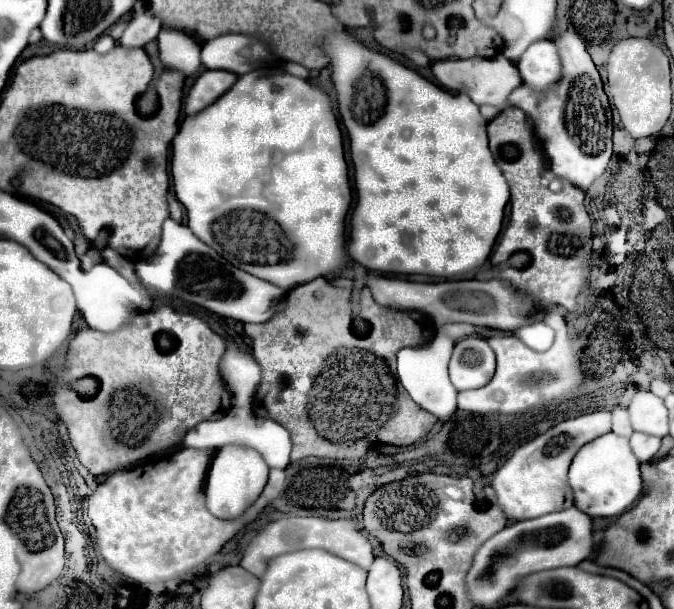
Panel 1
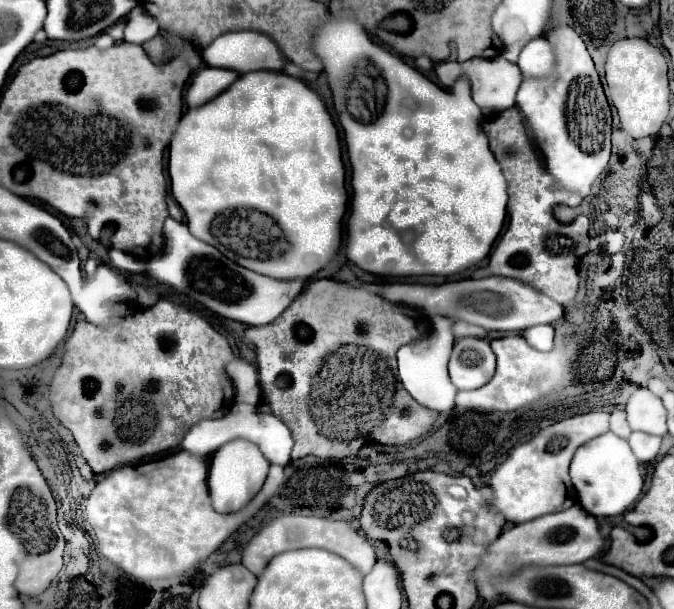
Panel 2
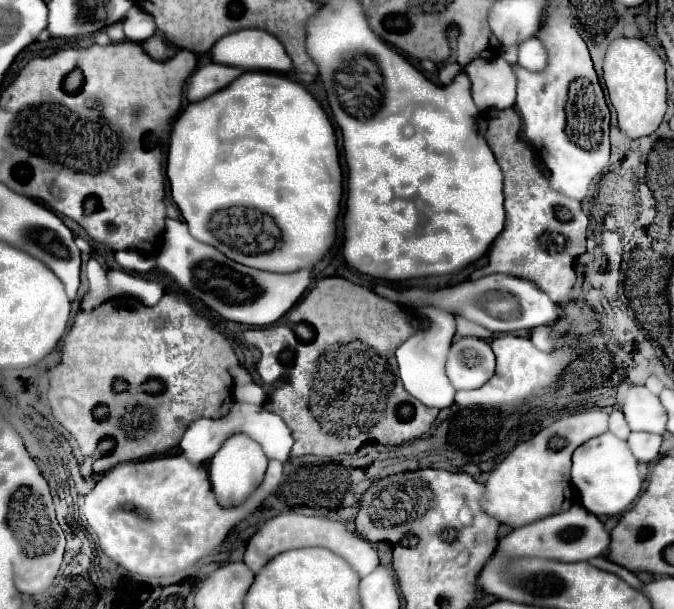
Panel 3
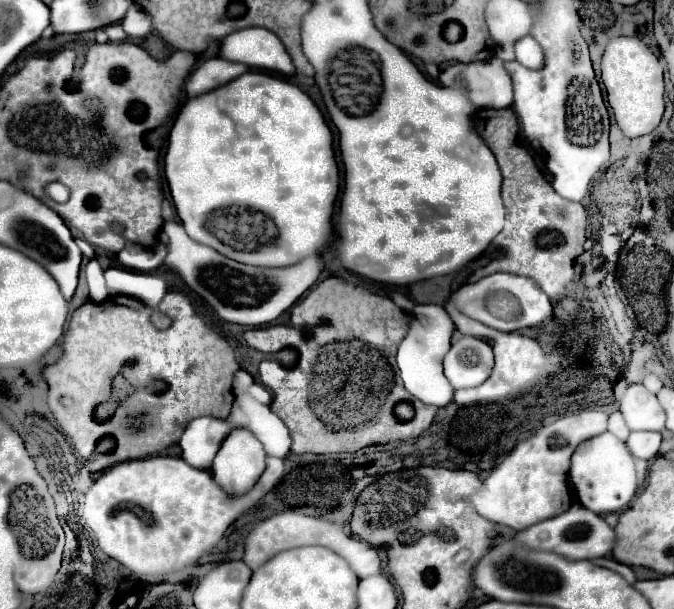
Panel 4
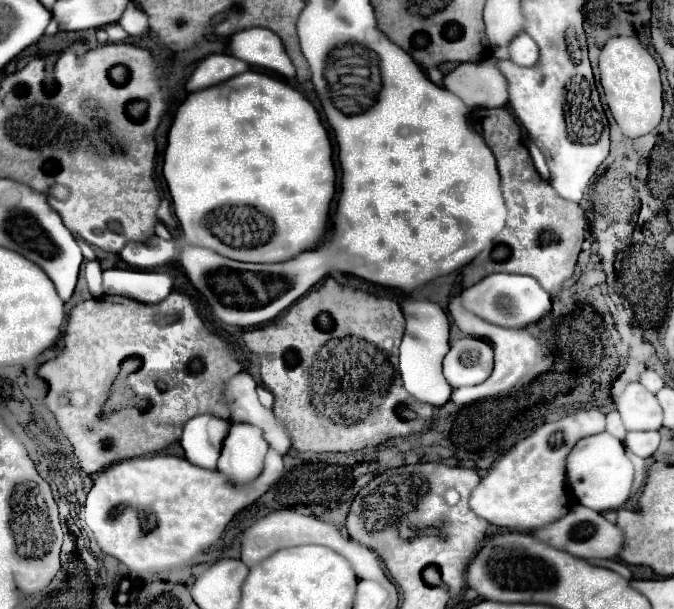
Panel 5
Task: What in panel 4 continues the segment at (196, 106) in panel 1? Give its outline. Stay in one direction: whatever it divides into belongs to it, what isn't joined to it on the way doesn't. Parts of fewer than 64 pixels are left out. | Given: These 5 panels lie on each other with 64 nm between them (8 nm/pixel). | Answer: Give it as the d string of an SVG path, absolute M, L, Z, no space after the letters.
M220 56L210 58L200 68L194 70L190 80L186 82L186 92L188 92L188 96L200 96L204 92L210 92L210 90L222 86L222 84L228 84L230 80L238 78L244 72L248 72L246 64L230 62Z

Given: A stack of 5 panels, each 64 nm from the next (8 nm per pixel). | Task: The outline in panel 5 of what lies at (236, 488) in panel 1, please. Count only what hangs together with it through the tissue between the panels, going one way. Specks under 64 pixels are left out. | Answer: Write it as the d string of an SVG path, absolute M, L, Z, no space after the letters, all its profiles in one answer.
M236 422L224 440L218 468L230 480L236 480L236 484L244 484L262 472L266 452L268 442L264 440L262 430L246 422Z

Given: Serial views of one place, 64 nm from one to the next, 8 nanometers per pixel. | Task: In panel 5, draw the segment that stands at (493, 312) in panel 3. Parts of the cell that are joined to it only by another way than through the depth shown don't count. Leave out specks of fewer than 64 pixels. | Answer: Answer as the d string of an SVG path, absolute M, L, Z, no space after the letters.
M490 274L480 280L476 286L466 288L462 294L464 308L474 312L476 316L506 328L528 326L538 322L544 314L550 312L550 294L532 278L532 276L518 276L518 274Z

